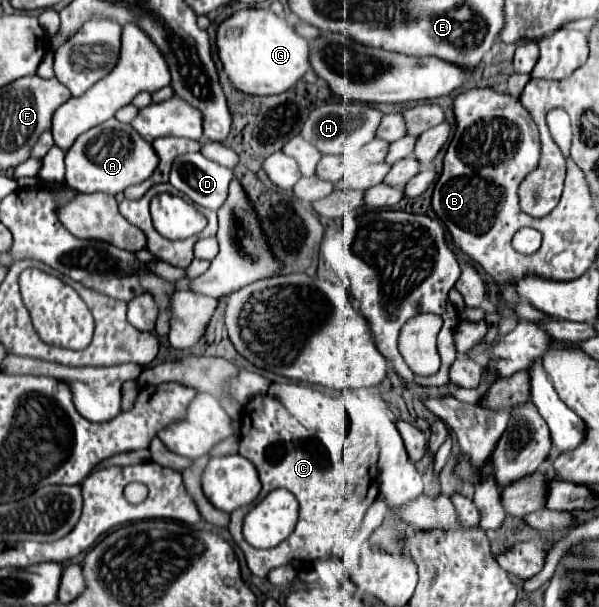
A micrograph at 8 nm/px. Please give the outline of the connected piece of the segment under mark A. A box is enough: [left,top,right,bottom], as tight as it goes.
[66,119,158,195]

